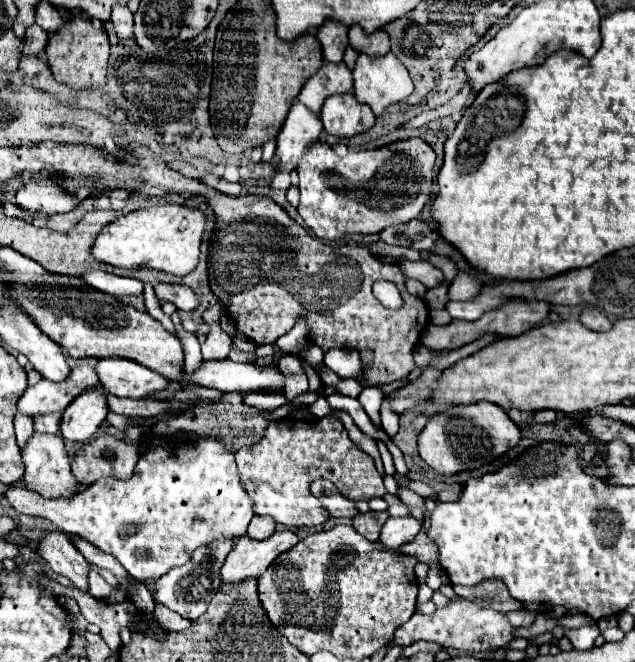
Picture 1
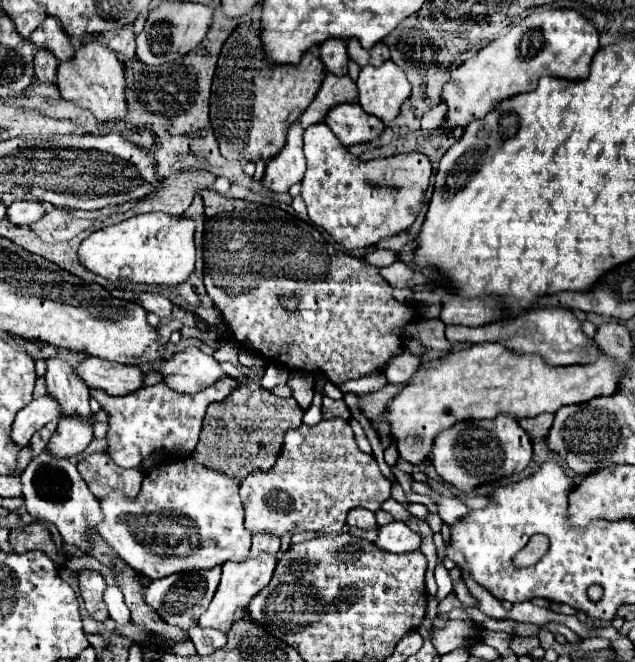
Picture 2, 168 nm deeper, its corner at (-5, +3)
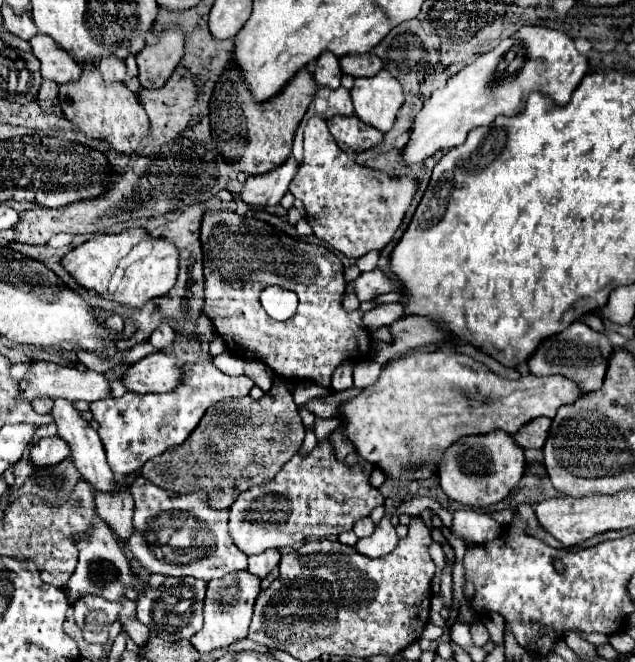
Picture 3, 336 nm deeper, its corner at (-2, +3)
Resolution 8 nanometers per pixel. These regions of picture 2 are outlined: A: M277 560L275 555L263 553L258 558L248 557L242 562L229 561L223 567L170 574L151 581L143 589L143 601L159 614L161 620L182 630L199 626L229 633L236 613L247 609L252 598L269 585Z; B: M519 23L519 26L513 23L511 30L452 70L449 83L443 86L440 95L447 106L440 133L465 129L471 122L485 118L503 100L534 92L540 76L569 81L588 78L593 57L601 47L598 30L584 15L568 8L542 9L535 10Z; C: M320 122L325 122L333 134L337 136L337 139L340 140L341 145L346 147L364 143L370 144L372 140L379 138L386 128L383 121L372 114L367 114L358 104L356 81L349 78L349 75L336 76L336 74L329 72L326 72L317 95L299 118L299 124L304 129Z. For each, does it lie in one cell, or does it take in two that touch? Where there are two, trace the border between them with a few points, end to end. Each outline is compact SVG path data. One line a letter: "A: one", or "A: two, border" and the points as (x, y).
A: two, border (222, 567), (216, 590), (208, 606), (198, 619), (198, 625)
B: one
C: two, border (357, 103), (348, 102), (335, 105), (324, 116), (324, 121)

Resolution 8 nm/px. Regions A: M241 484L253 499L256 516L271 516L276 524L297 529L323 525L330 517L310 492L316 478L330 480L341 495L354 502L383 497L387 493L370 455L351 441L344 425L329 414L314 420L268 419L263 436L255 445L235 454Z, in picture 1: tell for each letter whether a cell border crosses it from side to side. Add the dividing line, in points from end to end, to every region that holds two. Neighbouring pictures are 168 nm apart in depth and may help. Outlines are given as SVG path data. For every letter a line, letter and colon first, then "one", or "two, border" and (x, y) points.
A: one

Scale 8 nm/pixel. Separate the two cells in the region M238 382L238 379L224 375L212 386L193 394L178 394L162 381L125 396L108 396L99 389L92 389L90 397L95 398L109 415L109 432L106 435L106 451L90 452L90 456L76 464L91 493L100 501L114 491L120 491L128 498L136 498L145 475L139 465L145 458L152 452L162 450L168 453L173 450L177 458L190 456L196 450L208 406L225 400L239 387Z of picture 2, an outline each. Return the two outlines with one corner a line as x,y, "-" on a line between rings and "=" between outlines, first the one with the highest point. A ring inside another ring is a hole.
224,375
212,386
193,394
178,394
162,381
125,396
108,396
99,389
92,389
90,397
95,398
109,415
107,454
114,464
126,469
138,468
147,456
156,451
171,453
173,450
177,458
190,456
196,450
208,406
225,400
239,387
238,382
238,379
=
107,451
90,452
90,456
77,463
76,467
91,493
100,501
114,491
136,498
145,475
139,467
120,468
112,462

